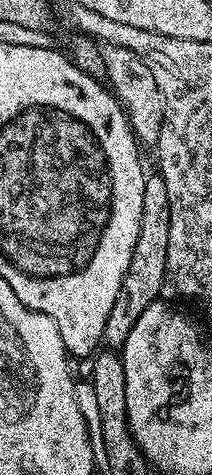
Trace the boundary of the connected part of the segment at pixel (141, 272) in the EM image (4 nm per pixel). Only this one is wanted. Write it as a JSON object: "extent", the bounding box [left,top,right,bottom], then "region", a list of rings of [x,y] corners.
{"extent":[104,174,171,350],"region":[[[160,174],[146,175],[143,186],[143,214],[139,214],[139,238],[135,238],[135,250],[131,254],[131,266],[127,266],[127,274],[123,278],[123,286],[119,286],[119,294],[115,298],[115,306],[111,306],[111,314],[107,314],[104,343],[110,349],[119,350],[127,342],[127,334],[139,322],[143,310],[151,306],[162,295],[161,287],[167,284],[167,238],[171,235],[171,198],[167,198],[167,182]]]}

